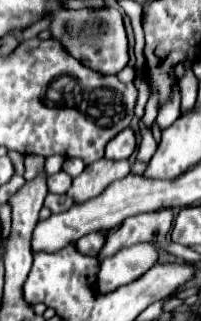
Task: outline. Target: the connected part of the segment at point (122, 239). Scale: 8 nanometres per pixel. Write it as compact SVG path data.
M159 210L159 212L145 212L139 216L127 218L119 230L111 232L107 236L107 242L99 254L99 260L115 254L115 250L133 246L137 242L155 242L159 246L165 244L165 234L169 232L173 222L171 210Z

